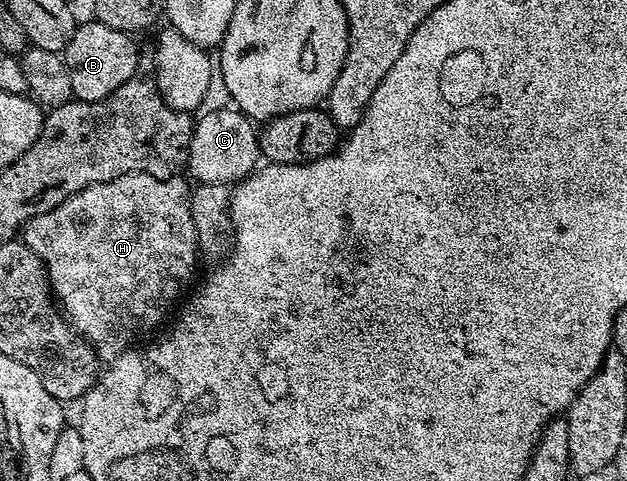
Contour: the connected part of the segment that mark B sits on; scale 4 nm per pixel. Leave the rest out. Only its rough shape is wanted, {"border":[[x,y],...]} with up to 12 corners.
{"border":[[96,18],[63,53],[74,97],[111,95],[138,75],[137,44]]}

